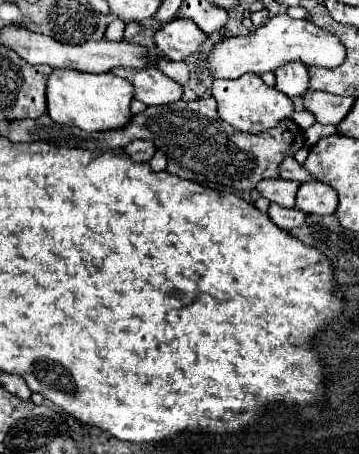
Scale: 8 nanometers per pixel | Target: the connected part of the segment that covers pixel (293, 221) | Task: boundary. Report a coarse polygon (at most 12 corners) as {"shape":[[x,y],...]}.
{"shape":[[270,204],[268,216],[278,228],[302,226],[306,214],[298,208]]}

